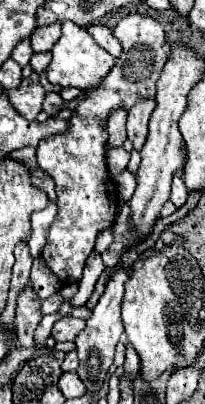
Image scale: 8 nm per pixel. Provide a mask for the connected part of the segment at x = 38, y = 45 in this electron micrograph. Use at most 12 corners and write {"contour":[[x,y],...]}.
{"contour":[[62,23],[32,33],[36,53],[50,51],[60,37]]}

